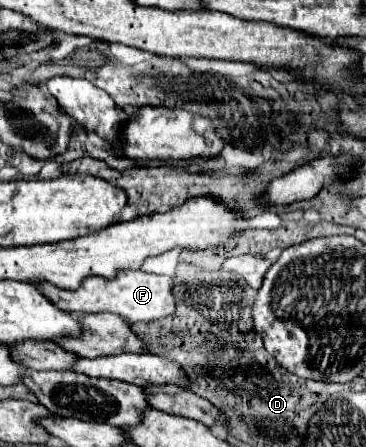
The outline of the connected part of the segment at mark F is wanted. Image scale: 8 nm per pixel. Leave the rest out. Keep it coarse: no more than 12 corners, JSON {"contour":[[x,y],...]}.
{"contour":[[120,270],[78,290],[36,288],[64,312],[126,322],[172,314],[172,278]]}

